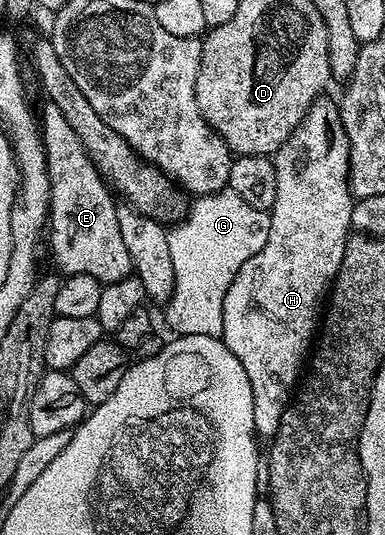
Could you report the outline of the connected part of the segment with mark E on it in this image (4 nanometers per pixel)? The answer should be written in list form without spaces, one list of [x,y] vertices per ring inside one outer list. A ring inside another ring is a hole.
[[[45,102],[44,108],[38,111],[38,122],[41,141],[44,143],[44,160],[48,166],[48,213],[46,227],[52,232],[47,232],[46,239],[52,242],[52,255],[59,270],[65,276],[89,275],[99,283],[113,283],[119,279],[133,274],[130,253],[126,253],[126,244],[122,242],[122,232],[118,229],[117,202],[104,178],[96,171],[95,165],[90,161],[82,141],[78,141],[78,133],[70,129],[66,117],[62,117],[58,105]]]

